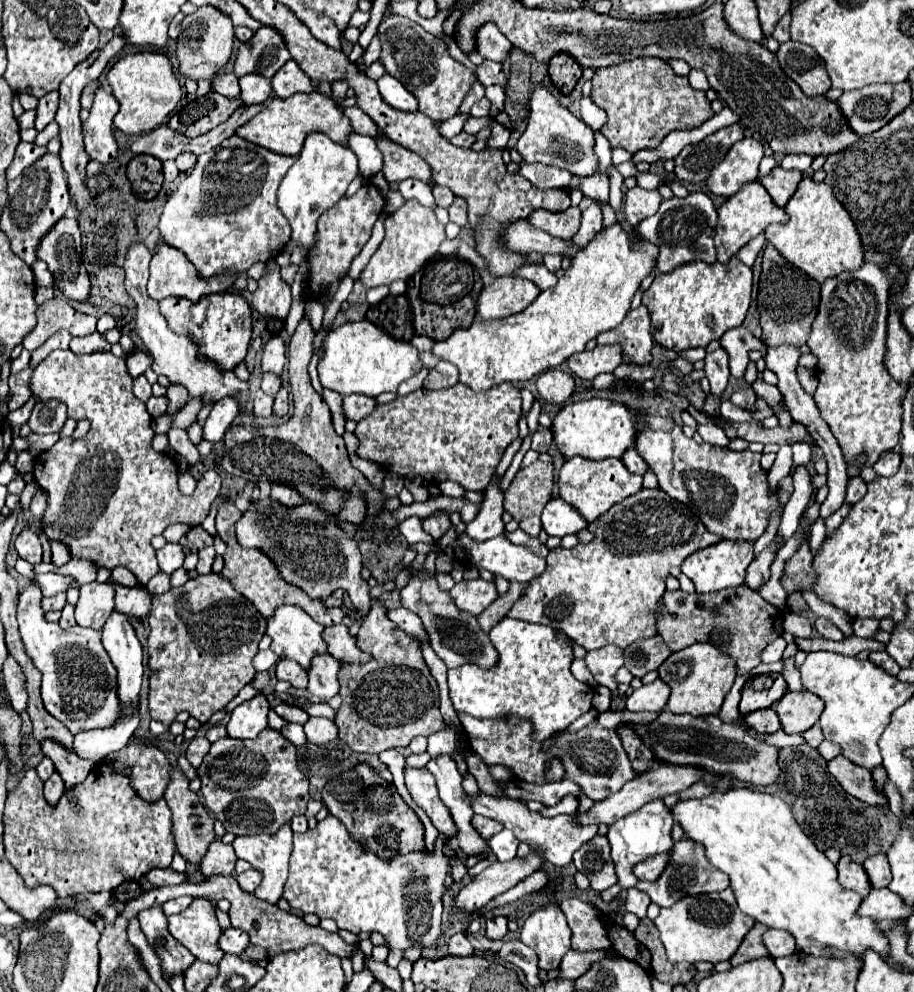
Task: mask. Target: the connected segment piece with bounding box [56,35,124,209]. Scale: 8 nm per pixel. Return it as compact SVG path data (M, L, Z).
M114 35L110 43L106 43L102 49L94 51L86 61L78 63L74 67L74 71L60 83L60 107L56 111L56 123L60 125L60 159L62 159L62 167L66 171L66 179L68 179L68 187L72 189L72 199L78 205L78 209L82 209L88 201L90 201L90 193L86 189L86 165L90 161L88 153L84 151L84 135L82 135L82 121L80 121L80 95L82 89L92 81L98 79L100 73L104 71L106 63L120 53L120 49L124 47L124 39L120 39L120 35Z

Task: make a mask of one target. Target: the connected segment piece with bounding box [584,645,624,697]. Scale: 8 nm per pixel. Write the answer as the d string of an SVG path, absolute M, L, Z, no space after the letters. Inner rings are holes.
M608 645L608 647L602 647L602 649L588 651L584 661L586 661L588 669L592 671L594 679L600 685L610 687L612 697L616 697L618 695L618 691L616 691L618 683L614 681L614 673L624 665L624 651L616 645Z

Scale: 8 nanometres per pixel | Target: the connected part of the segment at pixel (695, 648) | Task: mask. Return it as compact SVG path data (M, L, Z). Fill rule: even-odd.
M694 643L682 651L672 653L660 665L658 671L660 671L660 679L672 689L666 709L672 713L690 713L694 717L712 715L712 713L716 715L722 709L722 703L736 679L734 659L718 651L712 643Z

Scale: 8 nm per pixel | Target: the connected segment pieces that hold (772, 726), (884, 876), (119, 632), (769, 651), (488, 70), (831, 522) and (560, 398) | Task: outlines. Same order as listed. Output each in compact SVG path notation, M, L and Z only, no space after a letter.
M774 709L754 711L754 713L746 715L744 721L746 721L750 727L754 727L756 731L760 731L760 733L776 733L776 731L782 729L782 727L780 727L780 719L778 719L778 715L776 715Z
M878 853L874 857L868 857L864 861L864 869L870 877L870 883L874 889L882 889L882 887L888 887L888 883L892 881L892 871L888 867L888 859L886 859L886 853Z
M112 611L112 623L104 625L102 645L118 669L118 691L124 703L136 703L142 685L142 643L130 623L130 617Z
M782 637L774 639L762 653L762 663L776 663L776 661L782 661L782 653L786 649L786 641Z
M482 61L478 67L476 67L476 75L478 75L478 81L488 87L488 85L504 85L504 75L502 75L502 65L496 63L496 61Z
M844 503L835 513L826 519L826 536L831 535L847 517L852 505Z
M550 369L542 373L536 385L538 385L538 393L548 403L556 403L556 405L568 401L568 397L574 393L574 377L560 369Z

